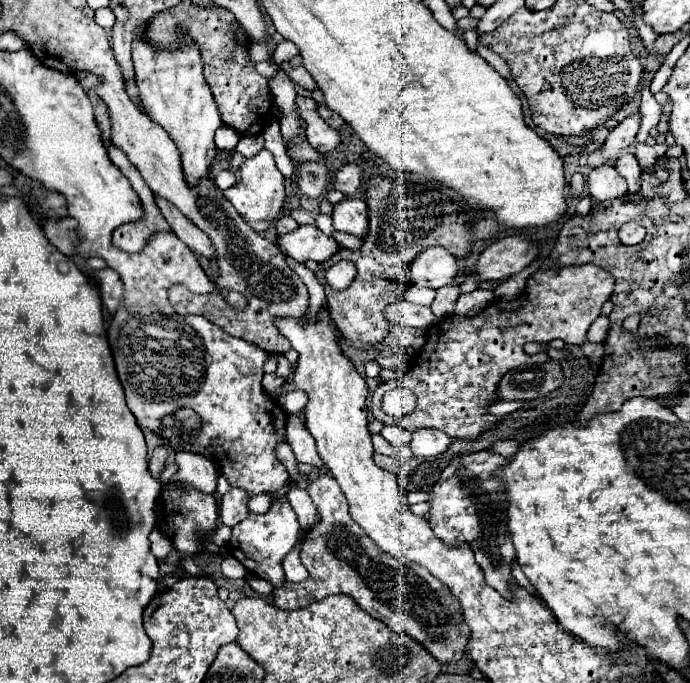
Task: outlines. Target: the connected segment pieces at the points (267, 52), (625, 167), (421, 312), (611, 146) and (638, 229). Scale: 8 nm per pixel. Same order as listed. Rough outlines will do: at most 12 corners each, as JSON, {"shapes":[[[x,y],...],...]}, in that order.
{"shapes":[[[276,42],[252,43],[250,59],[257,63],[267,61],[276,49]],[[622,154],[616,170],[628,182],[628,194],[640,190],[640,164],[634,154]],[[406,300],[388,304],[384,316],[396,326],[426,330],[436,324],[428,306]],[[642,114],[624,118],[606,138],[606,158],[636,140]],[[626,226],[620,234],[622,244],[638,244],[644,240],[642,226]]]}

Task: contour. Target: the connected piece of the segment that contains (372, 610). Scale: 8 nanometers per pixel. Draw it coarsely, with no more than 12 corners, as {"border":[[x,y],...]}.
{"border":[[330,472],[308,484],[306,582],[292,610],[346,594],[370,616],[460,660],[470,630],[426,568],[380,552]]}

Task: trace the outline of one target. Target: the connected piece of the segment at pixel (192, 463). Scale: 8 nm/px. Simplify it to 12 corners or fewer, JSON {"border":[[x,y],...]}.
{"border":[[176,452],[168,484],[216,492],[218,472],[208,456]]}

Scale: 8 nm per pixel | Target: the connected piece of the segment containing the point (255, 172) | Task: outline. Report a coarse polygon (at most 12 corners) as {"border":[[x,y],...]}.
{"border":[[260,150],[224,196],[250,228],[266,230],[284,204],[284,176]]}

